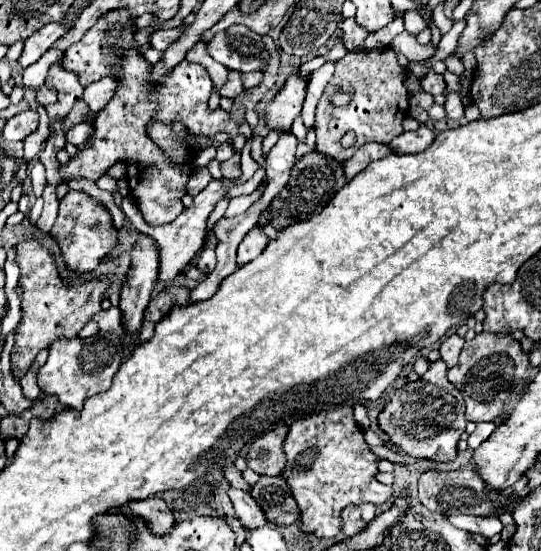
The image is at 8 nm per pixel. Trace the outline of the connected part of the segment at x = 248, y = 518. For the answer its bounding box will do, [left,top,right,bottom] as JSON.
[227,487,279,529]

